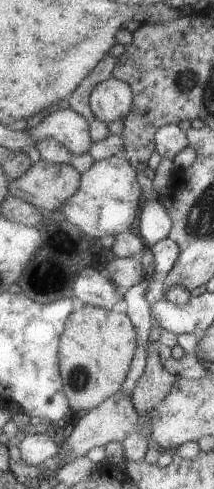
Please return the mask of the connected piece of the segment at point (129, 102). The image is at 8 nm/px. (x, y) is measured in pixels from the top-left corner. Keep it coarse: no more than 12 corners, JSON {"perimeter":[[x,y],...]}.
{"perimeter":[[114,76],[90,101],[102,123],[126,119],[136,106],[133,87]]}

